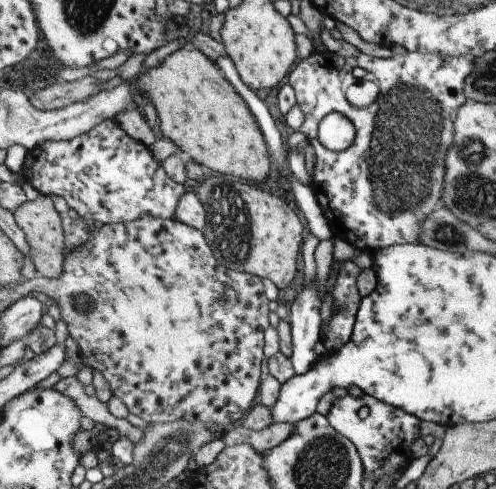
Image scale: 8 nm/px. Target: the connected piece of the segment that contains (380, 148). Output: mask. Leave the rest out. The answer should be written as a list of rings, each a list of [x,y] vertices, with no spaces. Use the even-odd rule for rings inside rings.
[[[313,51],[313,53],[304,60],[300,60],[293,71],[287,75],[287,83],[293,88],[294,96],[296,99],[296,104],[299,109],[304,113],[305,119],[303,123],[298,127],[297,131],[301,132],[305,137],[306,141],[311,144],[314,149],[314,154],[316,157],[316,162],[314,165],[314,172],[311,175],[312,183],[311,189],[319,207],[322,209],[323,215],[327,220],[329,229],[333,235],[333,238],[340,238],[349,243],[353,248],[358,249],[361,252],[372,253],[376,249],[388,248],[389,246],[395,244],[414,244],[418,241],[417,234],[420,232],[420,221],[436,209],[437,201],[441,197],[441,185],[443,185],[443,155],[447,151],[447,147],[452,140],[453,135],[453,118],[455,117],[457,108],[464,102],[465,97],[463,93],[464,79],[468,74],[471,73],[473,69],[473,60],[466,58],[465,56],[440,56],[437,54],[428,54],[421,52],[406,52],[404,55],[393,55],[390,58],[376,58],[359,52],[356,56],[348,57],[345,60],[345,67],[339,69],[335,65],[329,63],[329,67],[325,67],[325,61],[323,61],[323,52]],[[353,67],[361,67],[369,73],[373,73],[378,81],[379,93],[375,98],[375,101],[364,108],[353,107],[347,100],[343,97],[343,89],[341,89],[342,77],[339,75],[344,75],[347,71],[351,71]],[[339,112],[345,114],[347,119],[351,121],[355,128],[355,137],[353,143],[343,151],[332,152],[331,150],[325,149],[317,139],[317,128],[319,120],[328,113]]]

